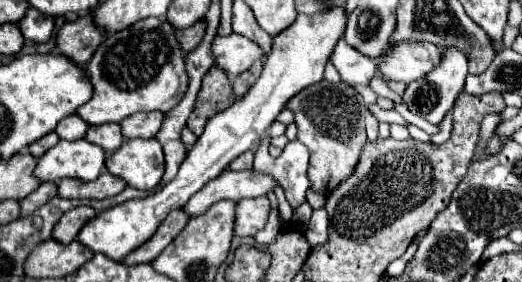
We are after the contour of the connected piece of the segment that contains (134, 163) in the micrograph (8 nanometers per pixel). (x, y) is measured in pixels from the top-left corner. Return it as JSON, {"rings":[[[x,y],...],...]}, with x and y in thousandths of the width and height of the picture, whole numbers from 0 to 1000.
{"rings":[[[238,496],[238,511],[203,560],[203,596],[215,624],[241,638],[245,660],[261,674],[291,674],[303,660],[314,617],[314,539],[307,532],[307,504],[291,496]]]}

